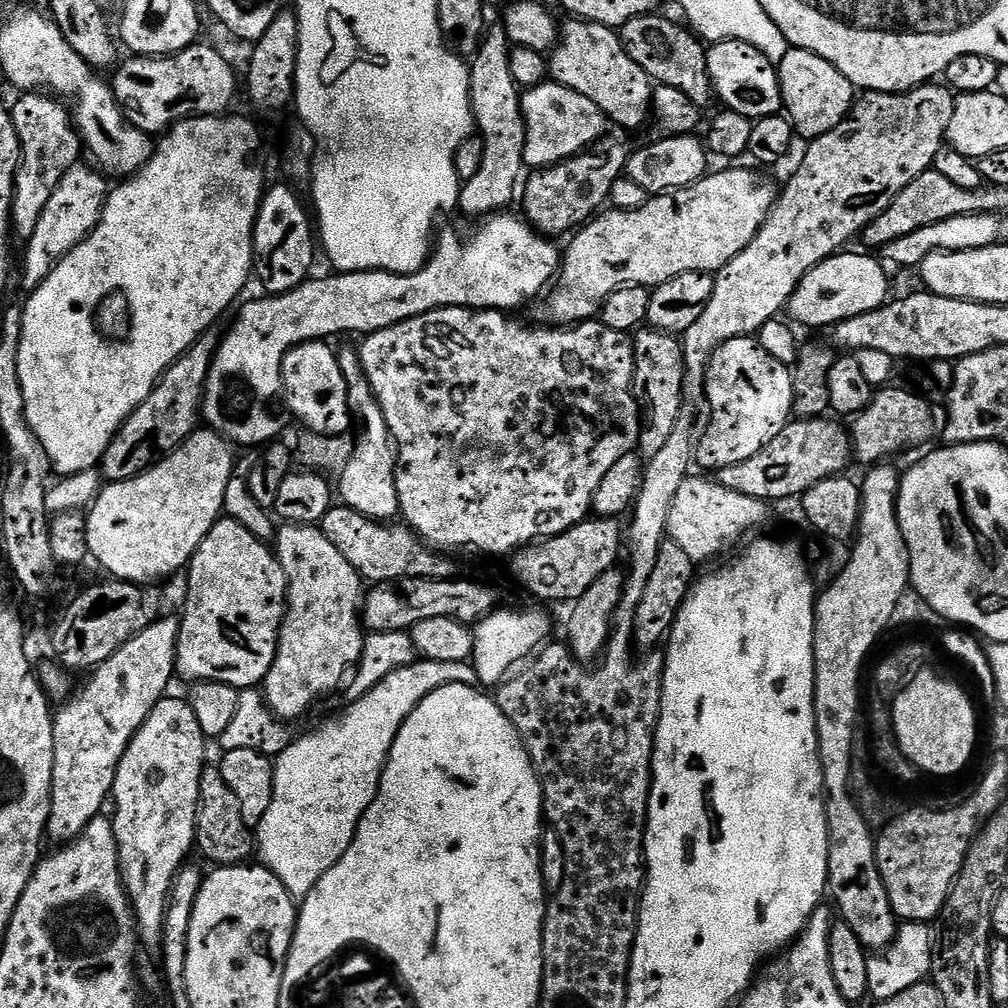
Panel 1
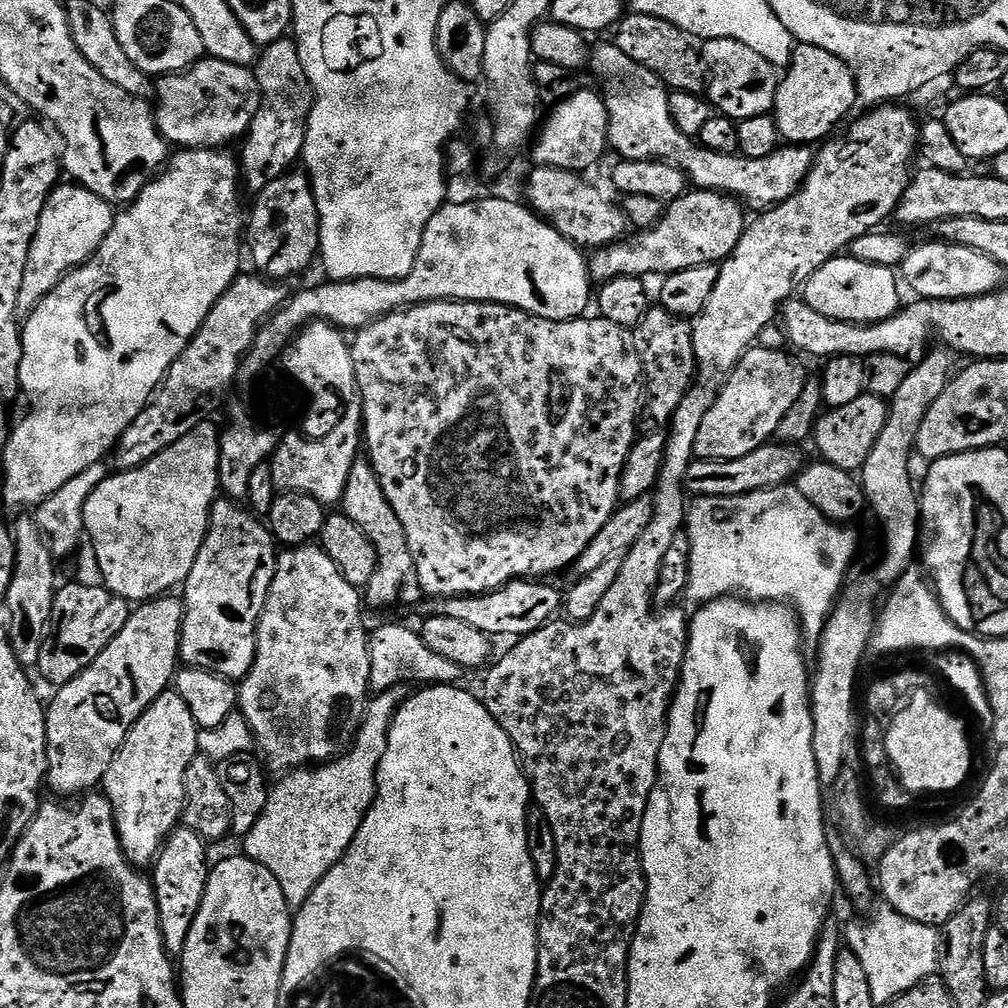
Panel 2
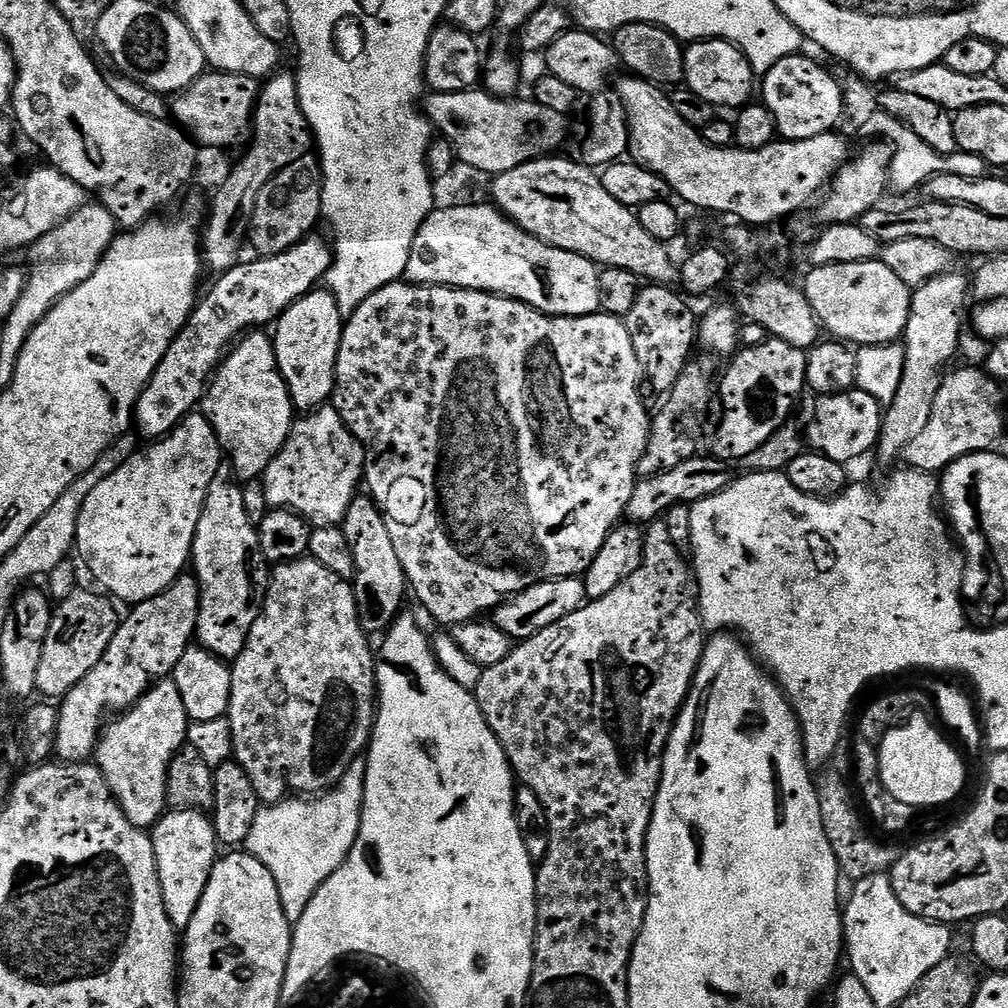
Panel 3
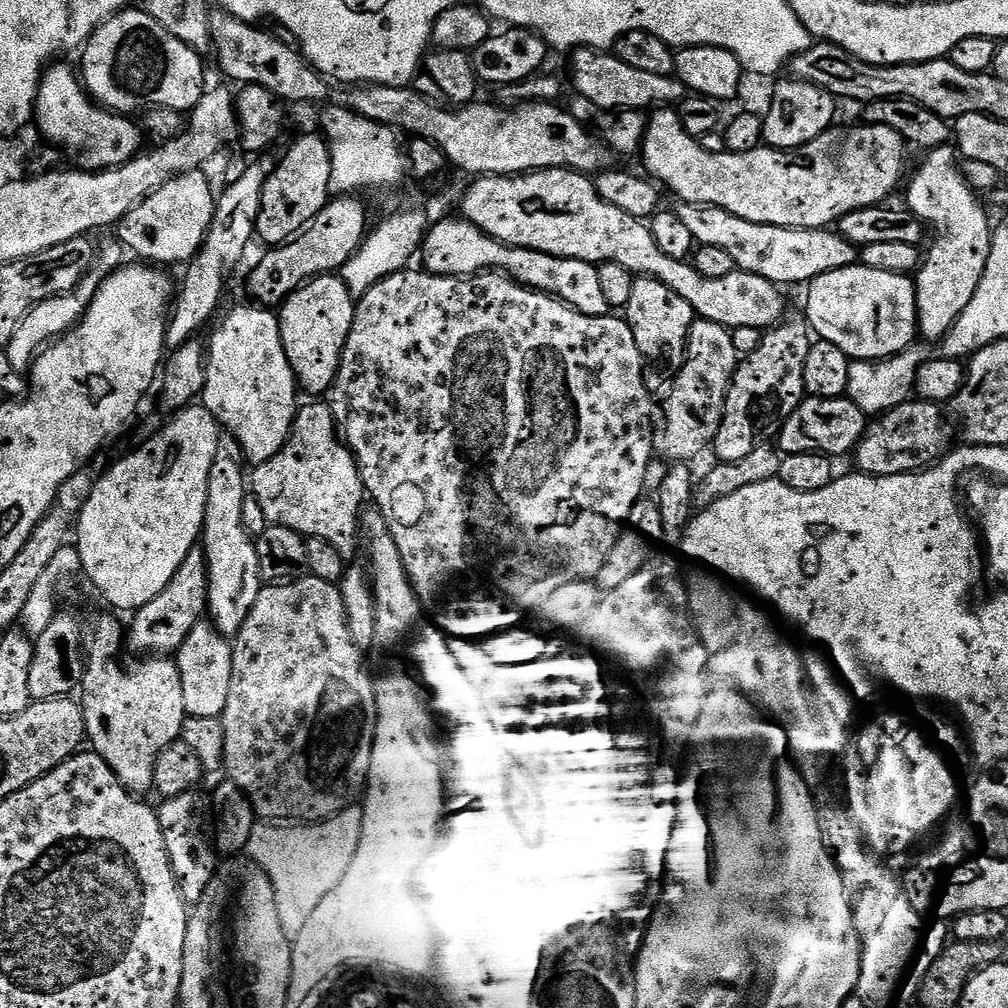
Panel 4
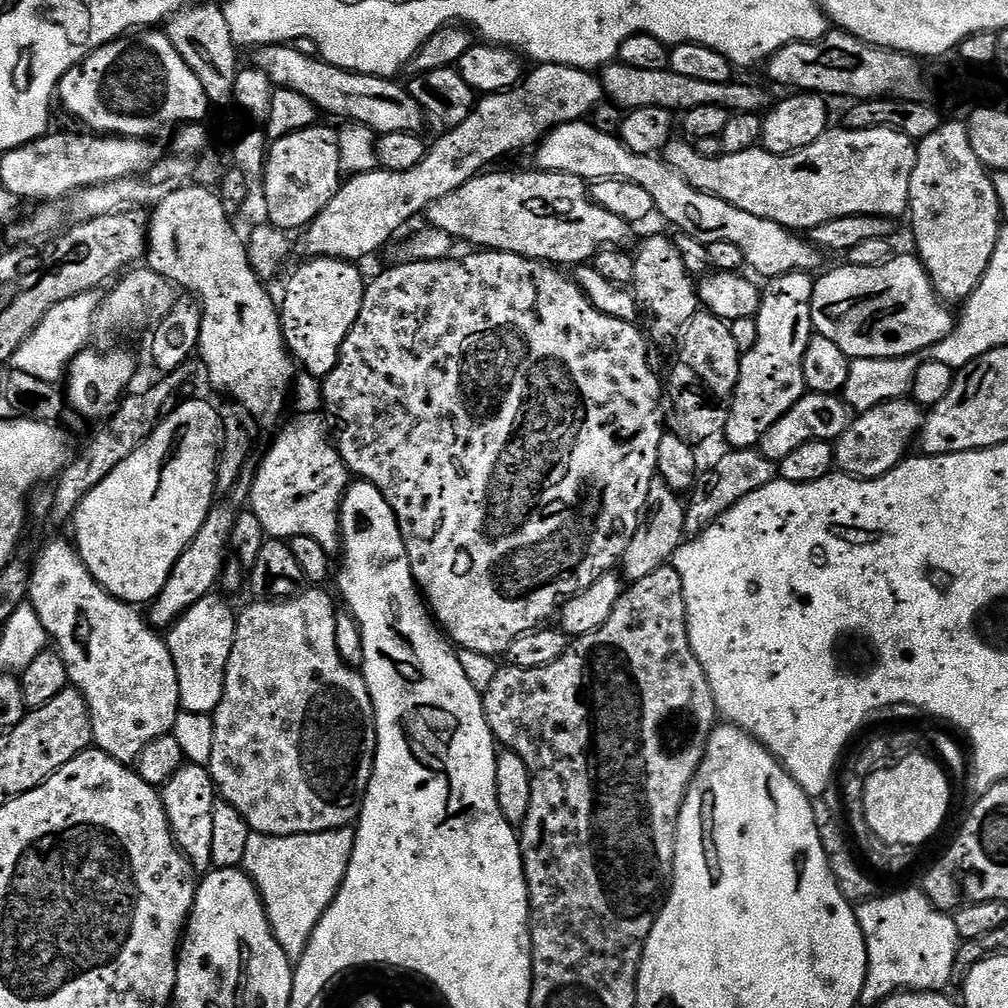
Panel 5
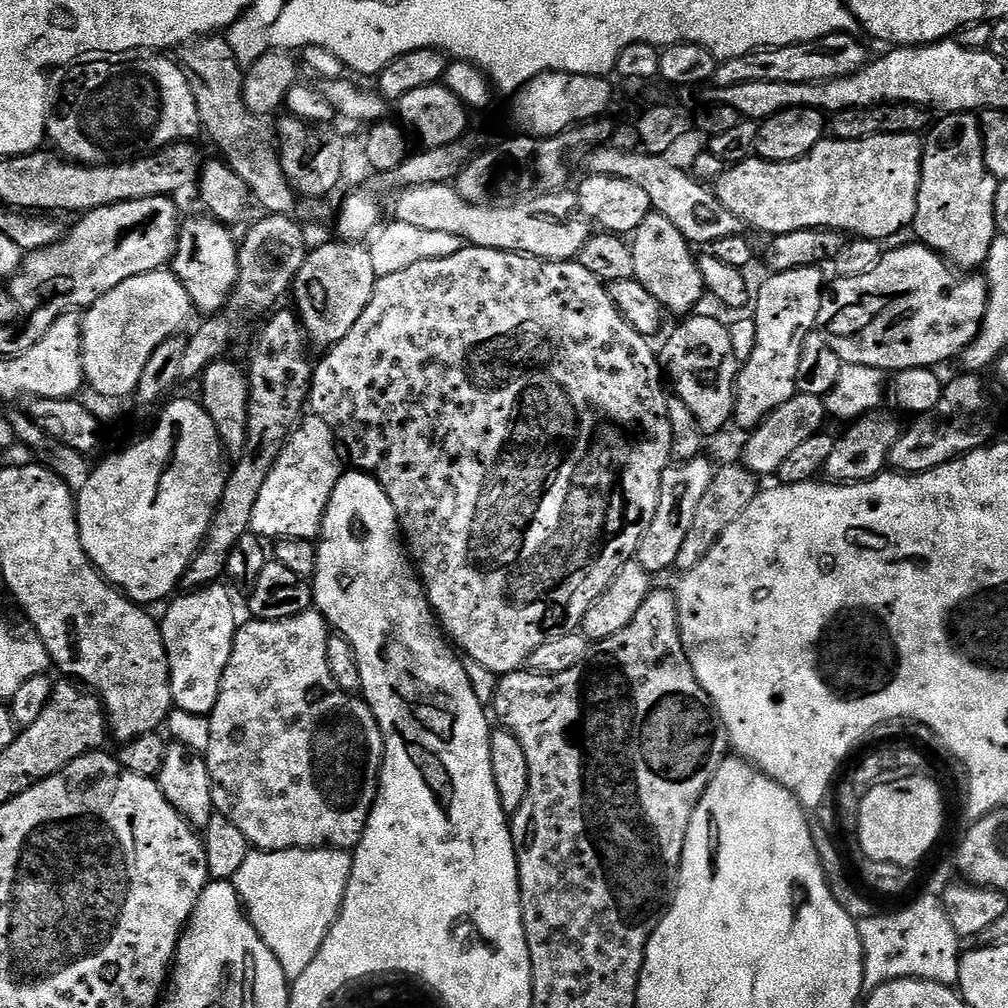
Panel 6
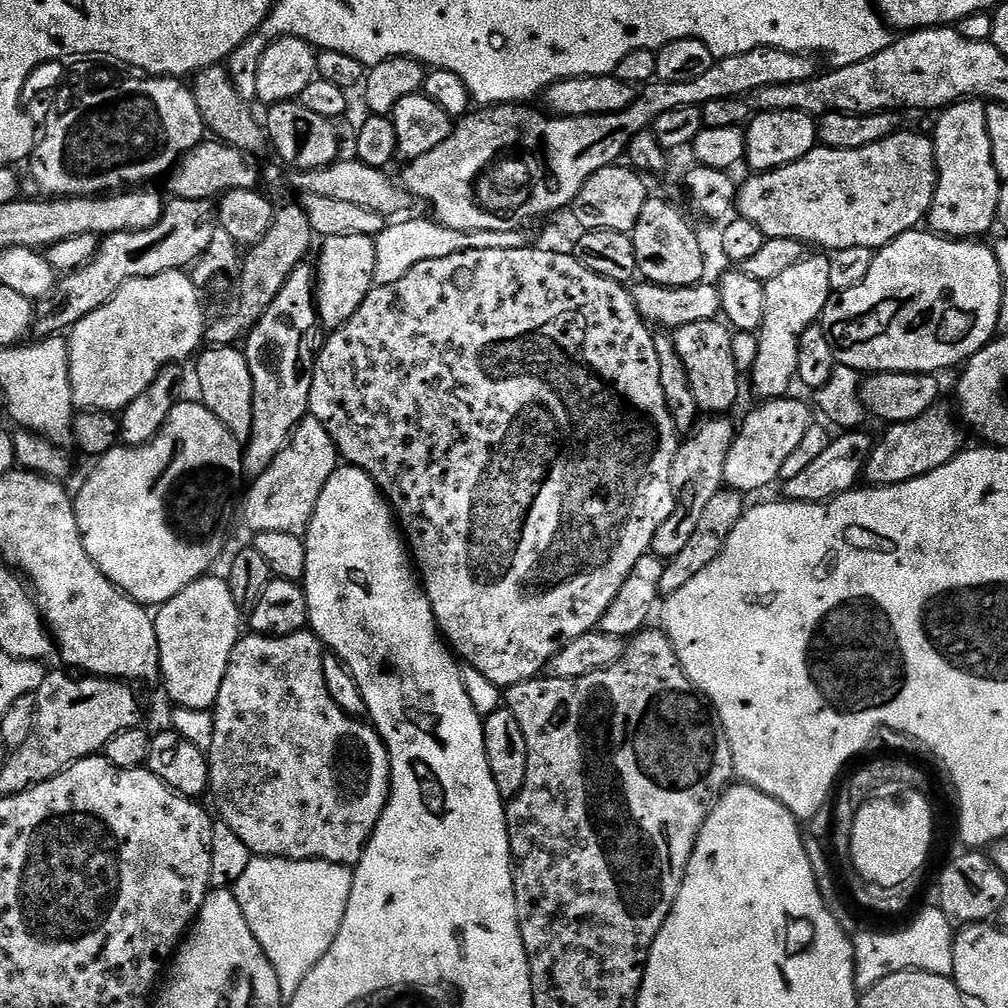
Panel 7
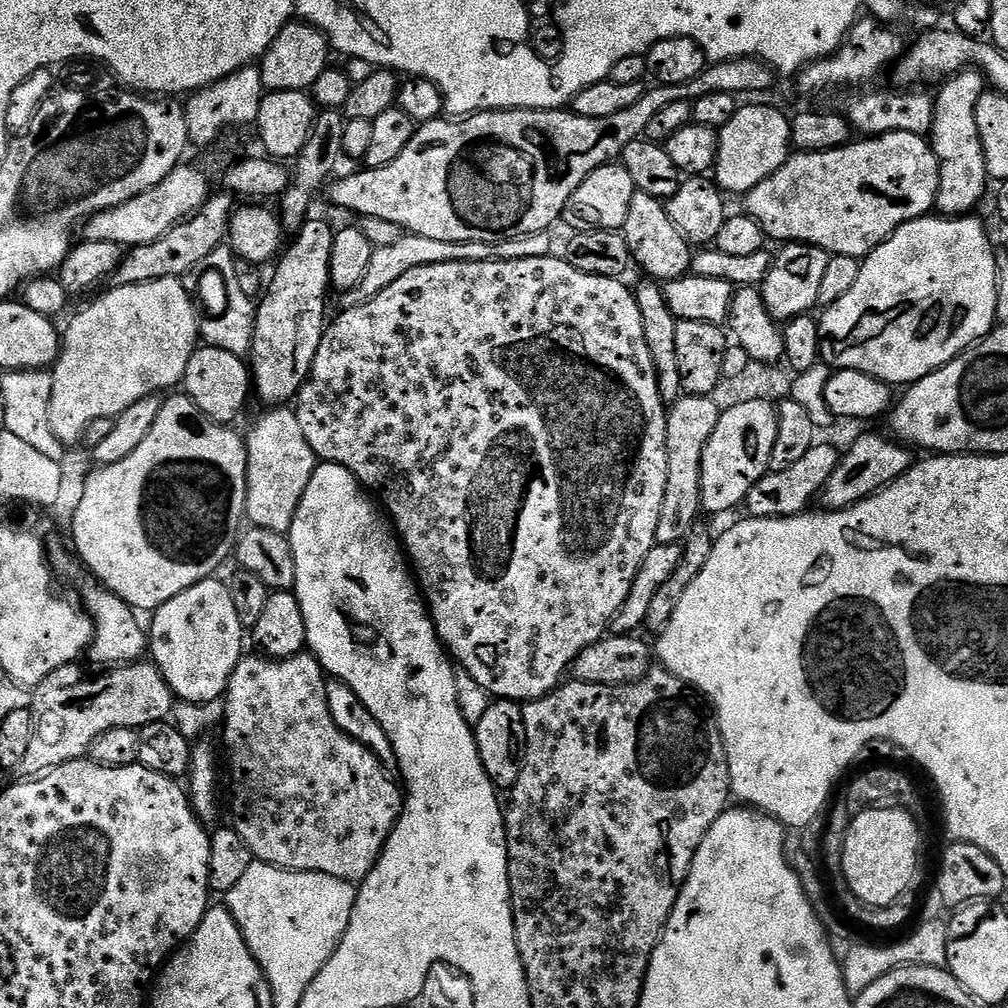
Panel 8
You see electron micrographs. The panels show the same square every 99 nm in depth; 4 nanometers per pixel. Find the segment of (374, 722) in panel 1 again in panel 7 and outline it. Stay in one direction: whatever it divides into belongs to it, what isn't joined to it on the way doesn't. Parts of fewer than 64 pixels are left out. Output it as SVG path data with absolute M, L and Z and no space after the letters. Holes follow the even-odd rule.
M258 856L246 866L246 874L238 878L234 886L236 901L242 906L242 914L246 914L254 938L258 938L258 946L262 946L270 966L274 966L285 1001L298 994L298 986L306 982L306 974L330 950L342 918L346 918L352 874L353 869L347 864Z

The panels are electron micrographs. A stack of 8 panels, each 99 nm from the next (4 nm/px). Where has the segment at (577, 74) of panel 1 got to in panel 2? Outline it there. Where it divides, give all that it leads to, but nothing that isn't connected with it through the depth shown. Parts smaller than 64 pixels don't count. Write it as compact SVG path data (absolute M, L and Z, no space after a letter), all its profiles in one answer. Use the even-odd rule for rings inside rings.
M615 42L600 44L597 48L595 45L591 49L591 68L600 79L599 87L608 107L608 142L620 160L665 160L667 164L681 168L697 189L723 192L755 210L775 208L786 202L786 198L804 184L812 168L814 152L808 146L781 146L766 158L714 154L714 150L706 150L680 127L674 115L673 101L672 104L668 101L669 85L634 62L634 58L626 58Z

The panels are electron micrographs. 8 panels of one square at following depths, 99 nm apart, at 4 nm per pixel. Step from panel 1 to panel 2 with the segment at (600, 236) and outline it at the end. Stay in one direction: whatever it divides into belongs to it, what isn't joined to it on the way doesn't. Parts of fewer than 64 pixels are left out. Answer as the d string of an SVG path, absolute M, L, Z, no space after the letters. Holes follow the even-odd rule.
M689 190L667 205L664 217L652 228L637 231L636 237L633 235L623 242L609 244L607 248L593 251L588 260L589 273L593 281L603 282L619 276L648 278L651 272L671 274L703 264L719 265L727 260L729 254L736 249L740 236L744 233L746 219L744 220L743 211L745 212L745 209L742 207L741 201L731 196L725 196L723 192Z

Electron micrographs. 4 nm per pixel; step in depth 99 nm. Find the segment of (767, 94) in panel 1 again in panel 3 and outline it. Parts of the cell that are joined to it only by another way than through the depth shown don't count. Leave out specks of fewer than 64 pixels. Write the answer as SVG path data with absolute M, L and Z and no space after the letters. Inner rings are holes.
M698 40L684 49L684 79L697 100L710 102L718 110L739 110L753 103L752 91L758 88L758 73L750 66L744 51L728 40Z

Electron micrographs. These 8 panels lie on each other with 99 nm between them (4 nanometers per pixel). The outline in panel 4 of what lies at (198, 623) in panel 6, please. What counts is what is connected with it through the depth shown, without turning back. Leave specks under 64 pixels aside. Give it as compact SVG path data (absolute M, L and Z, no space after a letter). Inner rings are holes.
M201 622L190 630L186 642L174 653L178 674L182 678L182 702L188 716L219 718L226 710L226 697L230 694L232 644L210 622Z

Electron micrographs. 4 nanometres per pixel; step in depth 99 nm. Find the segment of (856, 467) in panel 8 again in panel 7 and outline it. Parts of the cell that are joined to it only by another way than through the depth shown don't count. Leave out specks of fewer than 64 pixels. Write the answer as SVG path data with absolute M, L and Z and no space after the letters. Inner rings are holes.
M929 410L916 420L889 423L884 429L884 437L871 445L868 458L864 462L862 476L869 485L901 484L910 478L918 478L930 470L936 470L956 457L961 451L960 432L956 424L944 412Z

